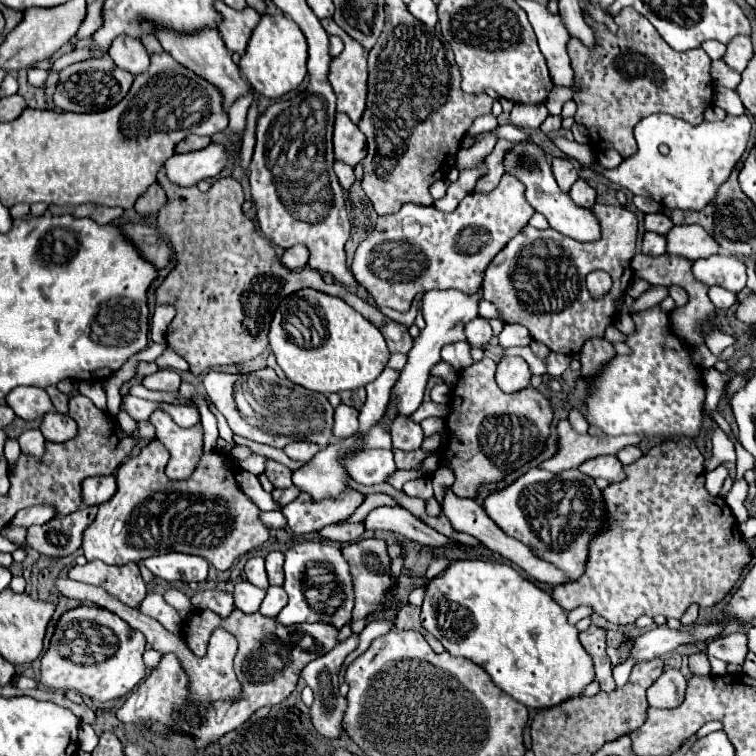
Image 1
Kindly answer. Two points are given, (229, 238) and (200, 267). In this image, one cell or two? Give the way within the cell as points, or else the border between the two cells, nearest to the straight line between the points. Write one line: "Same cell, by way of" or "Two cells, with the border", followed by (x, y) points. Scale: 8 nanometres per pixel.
Same cell, by way of (208, 243)

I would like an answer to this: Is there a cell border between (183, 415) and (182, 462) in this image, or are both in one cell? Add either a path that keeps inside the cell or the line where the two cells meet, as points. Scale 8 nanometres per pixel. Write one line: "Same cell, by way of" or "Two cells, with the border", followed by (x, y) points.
Two cells, with the border (159, 408), (169, 414), (170, 419), (173, 419), (173, 422), (181, 428), (192, 428), (195, 424), (200, 423)

